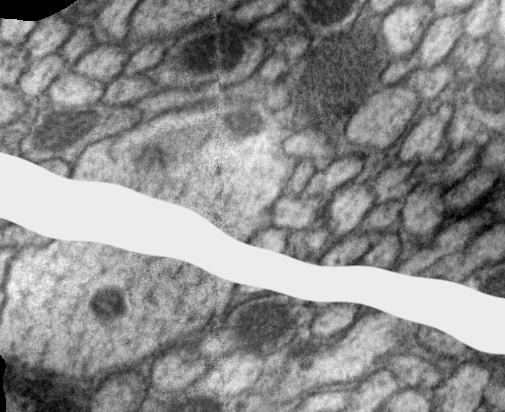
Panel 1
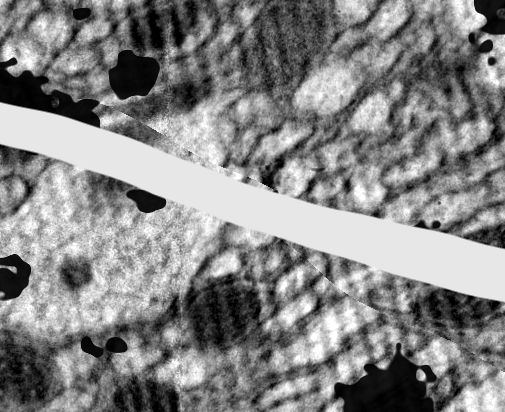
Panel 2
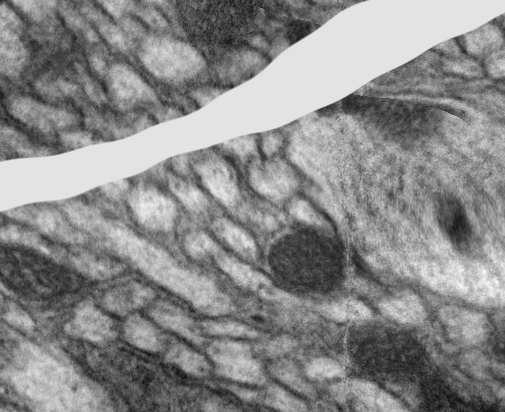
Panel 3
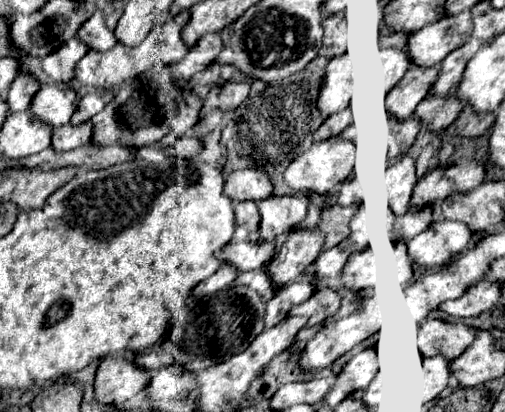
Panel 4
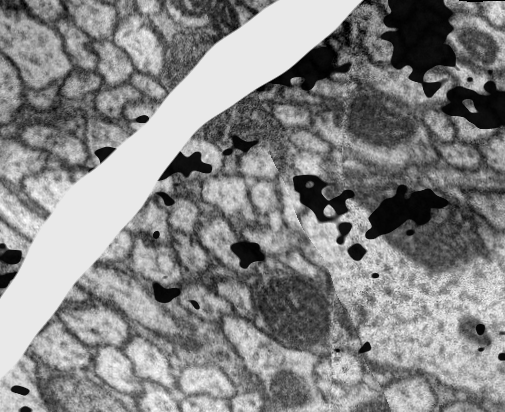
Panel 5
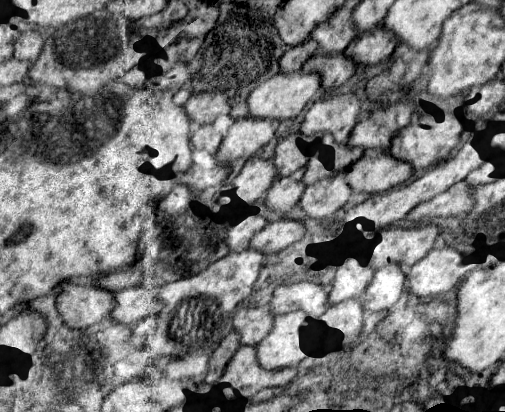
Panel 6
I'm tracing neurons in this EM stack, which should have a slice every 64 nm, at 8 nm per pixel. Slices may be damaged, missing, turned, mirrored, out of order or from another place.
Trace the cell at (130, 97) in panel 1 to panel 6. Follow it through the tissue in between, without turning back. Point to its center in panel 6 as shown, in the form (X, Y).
(13, 71)

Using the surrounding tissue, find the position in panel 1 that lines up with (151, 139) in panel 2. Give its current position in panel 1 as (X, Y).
(181, 155)

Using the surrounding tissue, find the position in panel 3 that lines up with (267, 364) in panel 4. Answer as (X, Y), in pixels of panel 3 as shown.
(254, 300)

